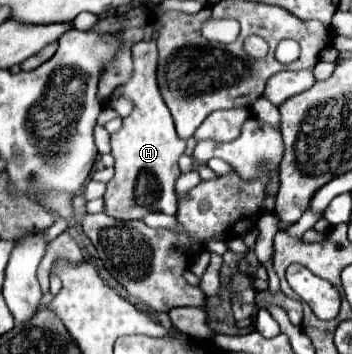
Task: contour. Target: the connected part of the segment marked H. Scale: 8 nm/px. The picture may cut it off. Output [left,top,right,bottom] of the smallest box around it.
[105,41,185,221]

